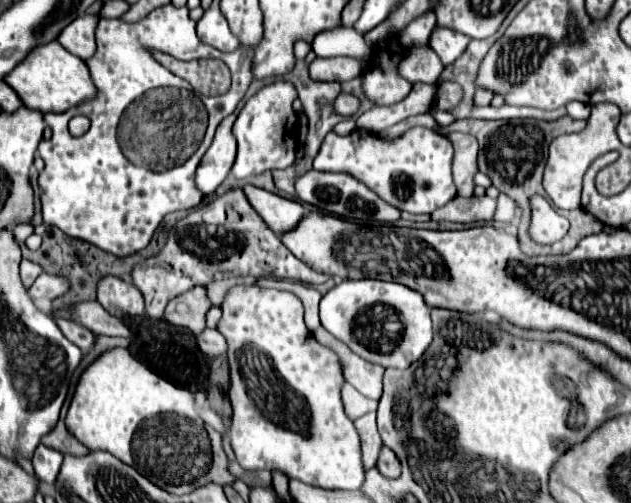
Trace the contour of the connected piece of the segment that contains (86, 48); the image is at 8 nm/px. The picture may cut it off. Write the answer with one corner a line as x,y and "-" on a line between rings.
79,16
73,20
73,24
69,24
61,36
57,38
69,52
73,52
75,56
79,56
81,60
89,60
89,56
93,56
93,52
97,50
95,44
95,28
97,28
97,20
99,16

